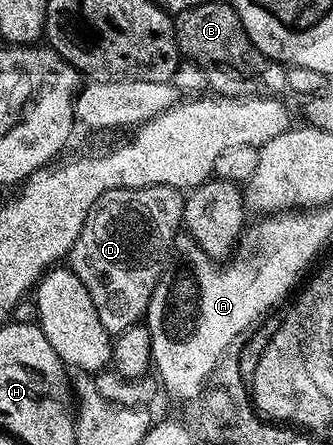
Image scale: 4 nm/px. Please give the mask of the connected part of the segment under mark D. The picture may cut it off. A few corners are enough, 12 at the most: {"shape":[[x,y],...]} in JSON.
{"shape":[[182,190],[107,191],[67,265],[110,335],[144,318]]}

